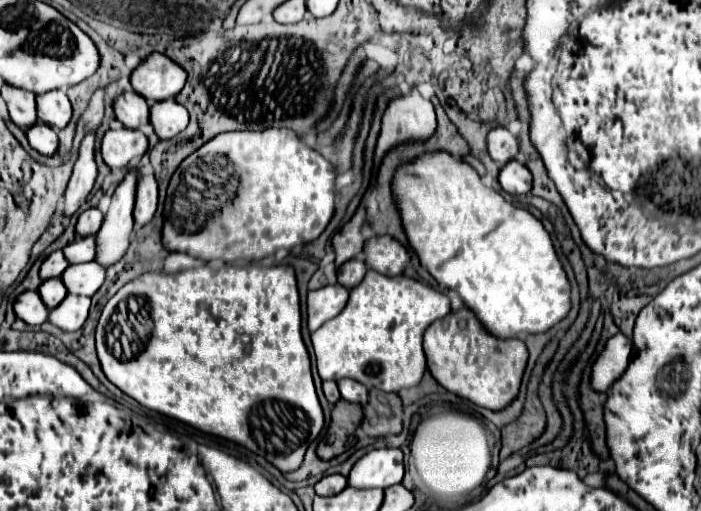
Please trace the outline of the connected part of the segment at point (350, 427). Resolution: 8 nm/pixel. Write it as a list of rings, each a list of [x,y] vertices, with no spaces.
[[[338,400],[332,410],[332,422],[328,426],[326,438],[318,444],[318,456],[322,460],[332,460],[344,452],[348,436],[356,432],[362,422],[362,406],[346,400]]]

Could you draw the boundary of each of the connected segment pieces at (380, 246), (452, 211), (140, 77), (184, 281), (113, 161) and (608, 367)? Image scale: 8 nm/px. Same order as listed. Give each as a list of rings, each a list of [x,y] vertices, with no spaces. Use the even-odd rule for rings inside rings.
[[[374,236],[368,238],[364,244],[364,262],[368,268],[382,272],[386,276],[396,276],[404,272],[404,266],[408,264],[408,252],[406,248],[394,240],[392,236]]]
[[[444,150],[426,152],[394,170],[392,196],[408,242],[418,254],[420,264],[438,280],[438,284],[456,290],[462,302],[472,308],[494,336],[526,338],[528,334],[546,332],[568,314],[570,284],[558,262],[550,234],[528,210],[512,206],[496,190],[486,188],[468,162],[454,158]]]
[[[166,54],[146,56],[132,72],[132,88],[146,100],[174,98],[186,84],[186,70]]]
[[[250,264],[244,268],[222,266],[218,270],[198,266],[176,274],[150,272],[122,286],[110,302],[120,302],[124,296],[148,296],[156,328],[152,328],[148,348],[136,360],[124,360],[124,364],[108,356],[104,332],[98,332],[98,358],[114,386],[150,410],[246,446],[264,456],[282,474],[300,468],[306,448],[324,426],[324,414],[310,374],[310,356],[300,334],[300,304],[292,266],[258,268]]]
[[[108,130],[102,138],[102,158],[110,168],[124,168],[138,162],[148,150],[148,138],[140,130]]]
[[[622,332],[612,336],[606,342],[600,356],[596,358],[596,362],[592,364],[592,372],[590,372],[592,388],[596,392],[606,392],[612,386],[612,380],[624,374],[630,362],[630,354],[632,354],[632,342]]]

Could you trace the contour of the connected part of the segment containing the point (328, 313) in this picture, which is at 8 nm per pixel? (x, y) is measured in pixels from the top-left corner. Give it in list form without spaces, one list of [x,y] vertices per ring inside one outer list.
[[[340,284],[308,292],[308,330],[314,332],[326,320],[340,314],[340,310],[346,306],[346,300],[348,300],[348,290]]]

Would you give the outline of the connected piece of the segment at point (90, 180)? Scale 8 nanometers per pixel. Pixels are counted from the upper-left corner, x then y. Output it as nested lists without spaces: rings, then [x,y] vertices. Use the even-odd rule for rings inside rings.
[[[94,134],[84,138],[84,144],[80,148],[78,162],[74,166],[72,178],[66,188],[64,196],[64,218],[70,218],[90,194],[96,180],[96,162],[94,162]]]

